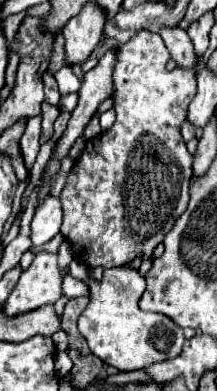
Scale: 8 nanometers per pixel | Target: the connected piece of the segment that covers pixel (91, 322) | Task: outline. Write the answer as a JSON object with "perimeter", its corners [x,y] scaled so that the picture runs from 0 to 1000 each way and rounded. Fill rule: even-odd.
{"perimeter":[[[594,675],[484,691],[465,721],[410,721],[419,772],[364,813],[364,849],[401,870],[419,900],[484,931],[604,951],[677,941],[834,905],[853,859],[788,813],[714,798],[659,798],[631,772],[650,762],[650,701]]]}

